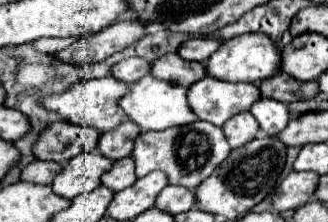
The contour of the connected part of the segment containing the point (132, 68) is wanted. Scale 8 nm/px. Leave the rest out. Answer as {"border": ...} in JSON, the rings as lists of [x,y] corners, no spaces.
{"border":[[[127,58],[113,66],[111,74],[127,84],[135,84],[139,78],[143,78],[147,72],[151,72],[151,62],[143,58]]]}

